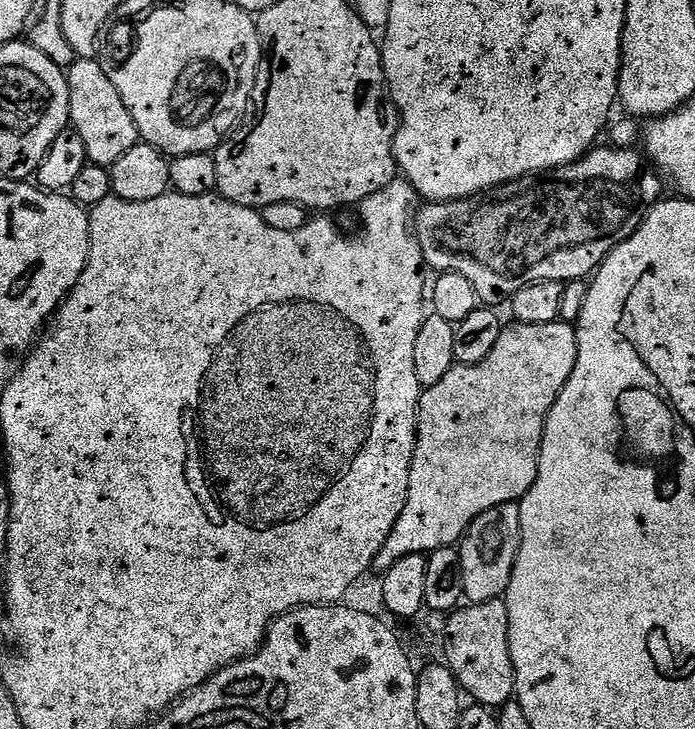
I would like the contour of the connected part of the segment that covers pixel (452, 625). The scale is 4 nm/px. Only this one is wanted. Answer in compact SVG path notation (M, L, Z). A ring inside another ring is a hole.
M503 599L482 602L481 604L465 603L449 615L448 625L442 637L446 663L456 675L456 681L461 689L473 696L477 705L489 710L499 710L513 699L516 694L516 675L514 662L510 658L510 634L508 633L508 611Z

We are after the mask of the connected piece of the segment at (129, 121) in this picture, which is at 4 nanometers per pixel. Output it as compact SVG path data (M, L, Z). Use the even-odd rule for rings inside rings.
M78 58L66 69L68 89L70 90L70 114L68 118L70 127L80 135L86 146L89 164L97 164L103 168L111 169L112 164L118 162L118 158L122 158L122 154L126 154L126 150L130 150L135 144L141 143L141 138L138 126L134 126L134 118L130 118L130 110L126 110L126 102L122 102L118 90L114 90L114 82L109 69L107 67L104 69L100 63L99 59L81 60Z

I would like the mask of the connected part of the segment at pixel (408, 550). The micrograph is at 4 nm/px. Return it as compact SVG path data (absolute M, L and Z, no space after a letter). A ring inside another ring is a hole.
M512 322L501 327L494 350L477 364L456 364L442 382L423 389L420 394L420 414L416 425L416 449L410 466L410 490L406 506L390 538L378 550L374 565L383 574L407 556L423 556L459 545L464 531L478 514L494 510L494 506L514 504L534 486L540 465L540 447L546 430L546 418L570 374L578 362L578 338L573 325L522 324Z

